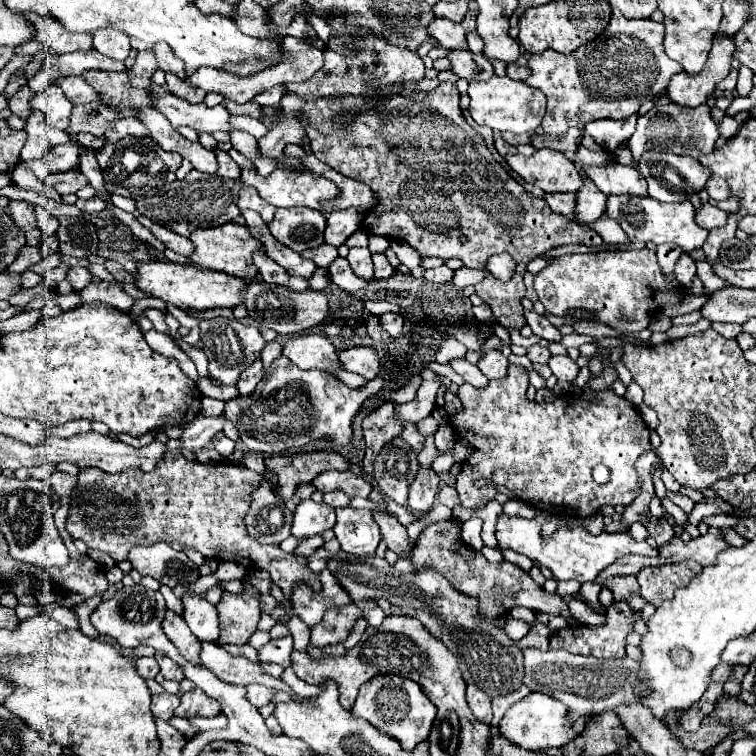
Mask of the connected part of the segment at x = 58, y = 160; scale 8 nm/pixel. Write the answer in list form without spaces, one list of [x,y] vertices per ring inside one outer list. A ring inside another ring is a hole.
[[[64,143],[64,145],[56,145],[50,151],[46,151],[44,157],[34,159],[34,161],[26,161],[26,167],[38,177],[38,179],[46,179],[52,173],[60,173],[60,171],[70,171],[72,167],[78,167],[78,159],[80,153],[76,149],[74,143]]]

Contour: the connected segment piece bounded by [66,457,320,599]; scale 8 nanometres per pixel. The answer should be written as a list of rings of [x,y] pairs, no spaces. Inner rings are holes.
[[[164,457],[150,473],[138,471],[138,469],[126,469],[122,473],[106,475],[104,471],[94,471],[92,467],[86,467],[86,469],[80,469],[78,485],[74,487],[70,495],[72,503],[70,503],[70,515],[66,521],[66,531],[74,539],[82,539],[90,549],[106,551],[112,559],[116,559],[116,563],[126,561],[134,545],[150,547],[154,543],[164,541],[176,551],[182,551],[186,545],[190,545],[208,559],[236,561],[248,569],[268,571],[272,581],[282,589],[286,599],[290,599],[292,583],[296,581],[310,583],[310,587],[318,591],[320,587],[318,575],[308,569],[306,557],[286,553],[278,545],[262,545],[246,533],[244,515],[250,509],[250,493],[258,487],[258,481],[260,481],[258,473],[234,463],[214,463],[214,465],[206,463],[204,465],[204,463],[186,461],[184,457],[176,457],[176,459]]]

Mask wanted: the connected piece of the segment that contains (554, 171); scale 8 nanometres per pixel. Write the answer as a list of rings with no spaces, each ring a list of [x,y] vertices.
[[[538,149],[532,157],[506,155],[506,163],[528,183],[538,185],[546,193],[578,191],[582,187],[582,177],[560,151]]]

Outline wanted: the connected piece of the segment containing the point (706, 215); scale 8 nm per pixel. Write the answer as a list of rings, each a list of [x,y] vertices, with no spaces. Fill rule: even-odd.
[[[706,203],[706,205],[702,205],[702,207],[696,209],[696,217],[694,219],[696,219],[696,223],[702,229],[714,229],[714,227],[722,227],[726,223],[726,217],[728,217],[726,211],[718,209],[716,205]]]

